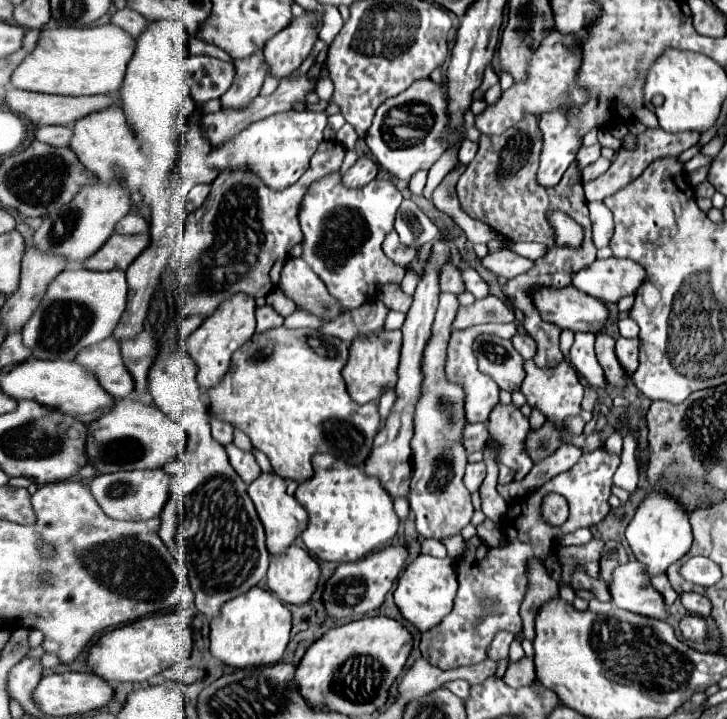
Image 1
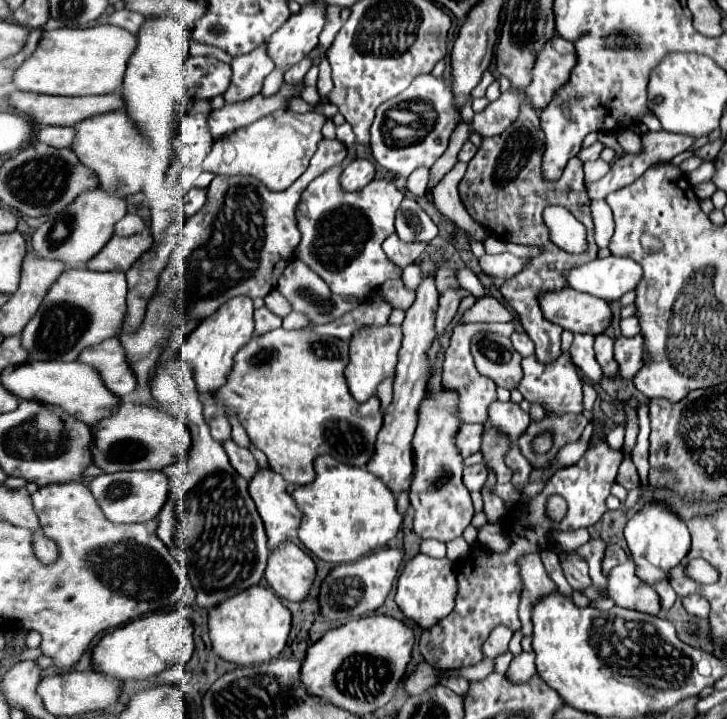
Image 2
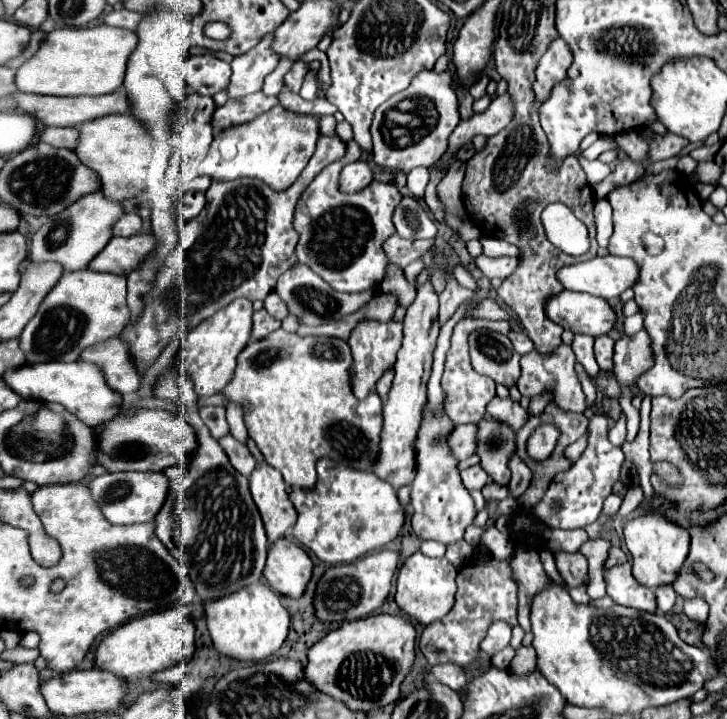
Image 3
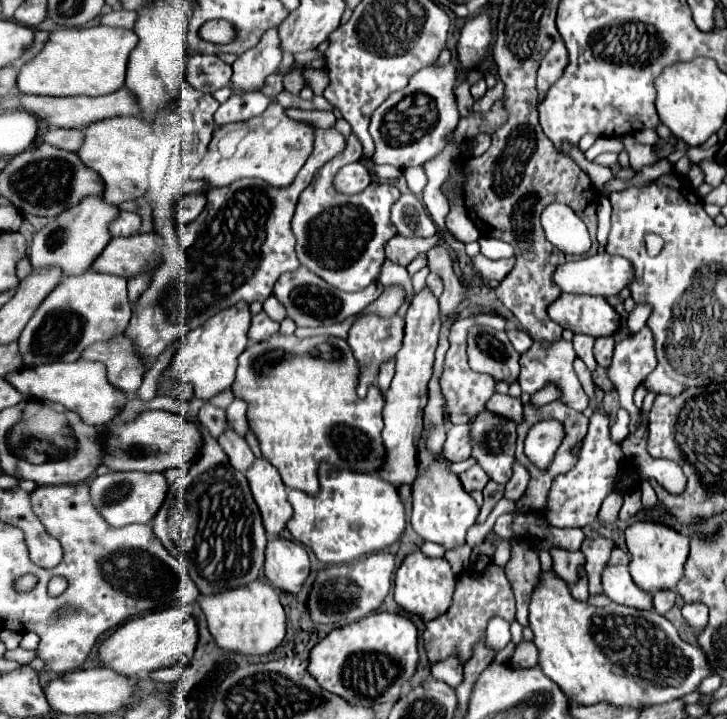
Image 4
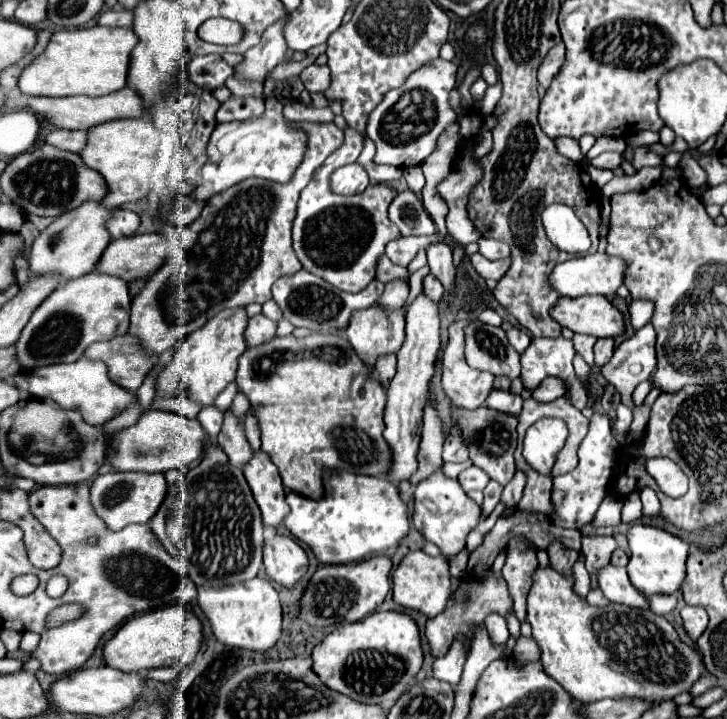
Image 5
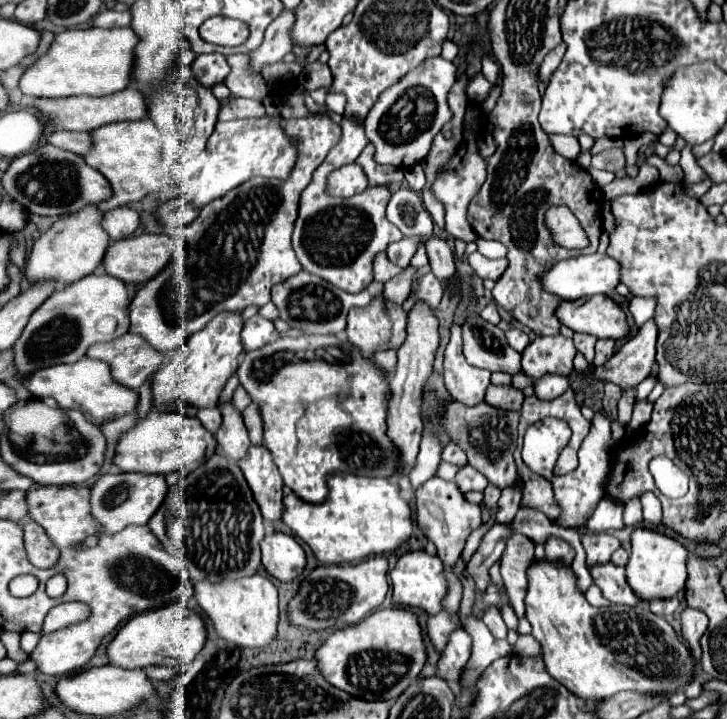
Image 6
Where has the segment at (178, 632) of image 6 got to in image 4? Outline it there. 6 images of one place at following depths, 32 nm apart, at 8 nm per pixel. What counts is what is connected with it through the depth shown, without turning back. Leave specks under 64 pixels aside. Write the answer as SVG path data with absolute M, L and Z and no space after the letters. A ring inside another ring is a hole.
M166 608L160 612L150 612L140 618L132 618L122 624L112 636L108 636L98 648L100 666L120 672L128 678L140 678L160 668L168 668L174 664L188 664L194 656L198 642L198 626L192 614L182 608Z

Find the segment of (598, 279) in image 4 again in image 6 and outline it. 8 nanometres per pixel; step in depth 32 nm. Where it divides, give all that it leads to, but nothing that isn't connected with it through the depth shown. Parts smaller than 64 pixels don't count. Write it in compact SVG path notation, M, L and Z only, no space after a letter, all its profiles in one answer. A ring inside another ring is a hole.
M582 254L576 258L568 258L562 262L556 262L552 270L548 270L542 276L542 288L546 292L552 292L560 296L562 300L576 300L582 296L594 296L594 294L604 294L608 296L610 292L616 290L620 284L620 264L612 260L608 254Z

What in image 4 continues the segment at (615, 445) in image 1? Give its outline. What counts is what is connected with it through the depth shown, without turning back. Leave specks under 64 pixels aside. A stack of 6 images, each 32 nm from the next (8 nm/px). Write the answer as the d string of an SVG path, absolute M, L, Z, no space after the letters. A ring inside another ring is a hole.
M620 410L618 412L618 420L614 422L614 426L610 428L610 436L612 436L612 442L616 444L622 444L628 436L628 422L630 422L630 416L626 410Z

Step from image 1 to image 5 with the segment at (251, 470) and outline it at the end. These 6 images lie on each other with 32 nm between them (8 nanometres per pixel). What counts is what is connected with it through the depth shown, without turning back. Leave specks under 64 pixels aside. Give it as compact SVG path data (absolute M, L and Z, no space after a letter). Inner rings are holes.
M226 412L224 426L216 442L230 458L230 464L236 464L236 468L244 468L244 464L252 460L252 448L244 436L244 430L238 426L238 420L230 412Z

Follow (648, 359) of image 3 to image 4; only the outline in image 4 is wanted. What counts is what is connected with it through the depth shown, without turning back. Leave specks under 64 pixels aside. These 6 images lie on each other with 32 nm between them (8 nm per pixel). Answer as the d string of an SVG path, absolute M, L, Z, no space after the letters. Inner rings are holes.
M644 326L634 336L628 336L616 344L612 366L606 370L620 394L620 406L630 412L630 436L636 432L638 408L632 404L634 390L654 370L656 354L652 332Z

